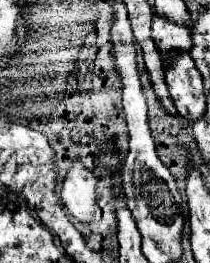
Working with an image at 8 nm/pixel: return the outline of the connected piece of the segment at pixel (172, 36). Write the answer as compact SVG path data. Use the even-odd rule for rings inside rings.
M153 18L151 36L153 36L153 40L157 44L157 50L161 52L163 60L165 60L165 52L169 48L177 48L177 52L189 52L189 48L193 46L189 28L173 24L165 18Z

